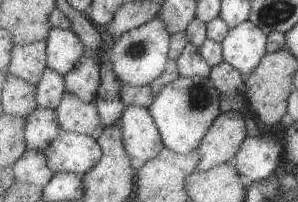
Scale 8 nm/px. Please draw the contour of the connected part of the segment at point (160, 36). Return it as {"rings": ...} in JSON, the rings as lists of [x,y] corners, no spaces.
{"rings":[[[159,17],[151,20],[145,25],[122,34],[120,38],[115,40],[109,52],[114,72],[116,72],[123,84],[135,87],[151,86],[153,82],[156,82],[164,74],[164,70],[168,68],[172,45],[173,34],[169,27],[166,26],[166,22],[162,22],[162,18]]]}

